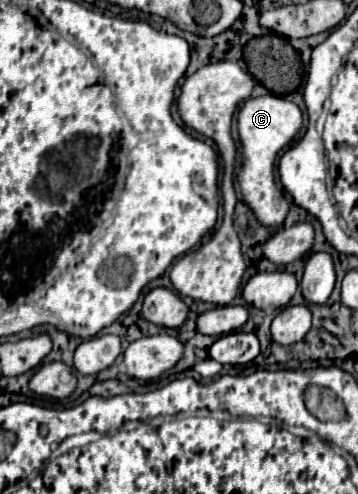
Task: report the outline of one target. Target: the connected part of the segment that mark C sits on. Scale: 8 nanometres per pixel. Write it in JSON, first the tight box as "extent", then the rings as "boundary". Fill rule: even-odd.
{"extent":[238,94,302,228],"boundary":[[[266,94],[260,98],[250,98],[238,112],[238,134],[244,150],[244,160],[238,172],[240,190],[244,202],[252,208],[258,222],[266,228],[282,226],[288,214],[290,206],[274,182],[274,160],[276,154],[300,134],[300,130],[302,130],[300,108],[282,96]]]}

